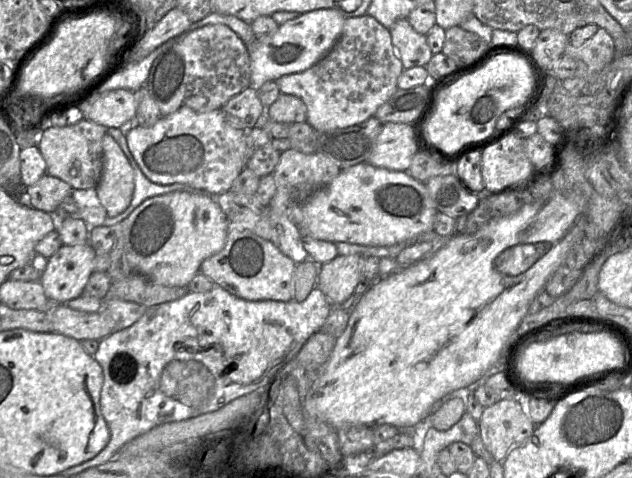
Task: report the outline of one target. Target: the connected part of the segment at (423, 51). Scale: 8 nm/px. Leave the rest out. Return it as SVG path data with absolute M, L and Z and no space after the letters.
M407 18L397 20L390 28L390 34L404 69L428 64L433 53L427 42L427 35L418 33Z

